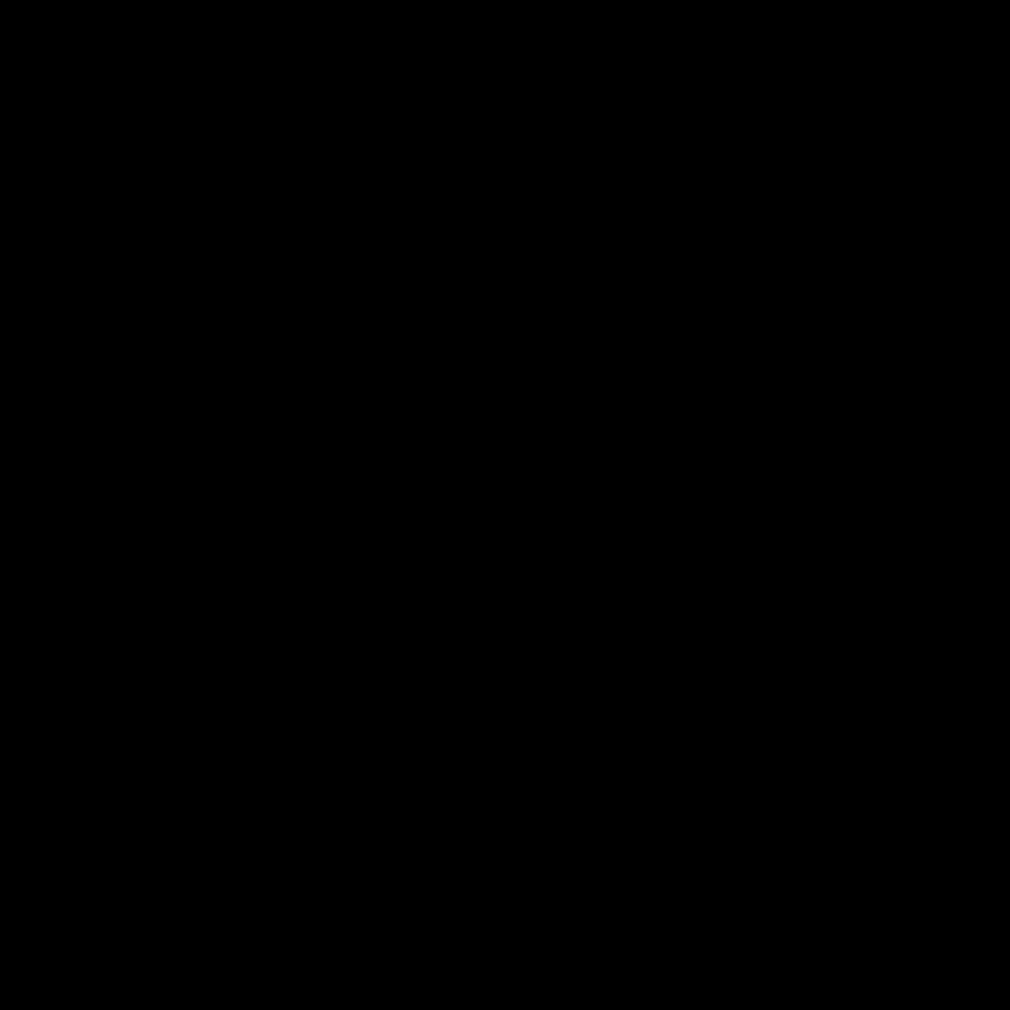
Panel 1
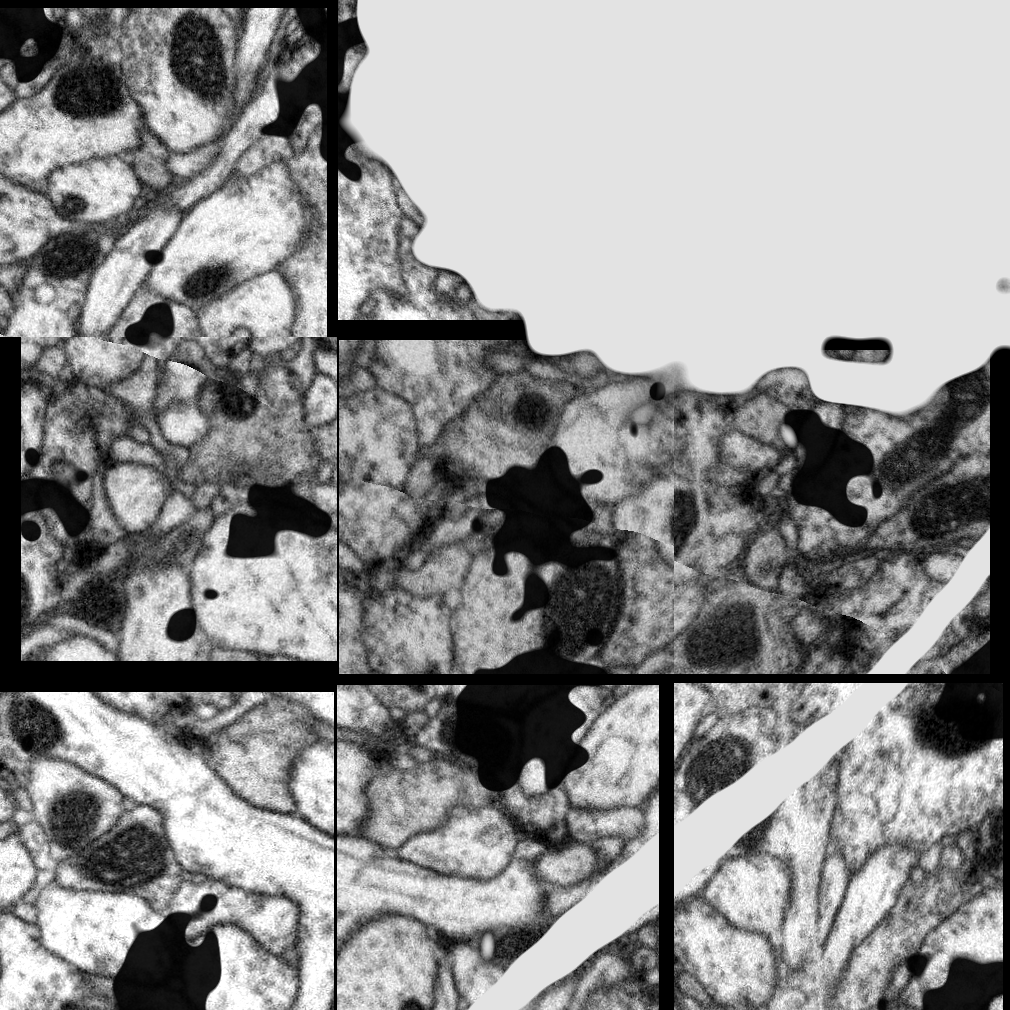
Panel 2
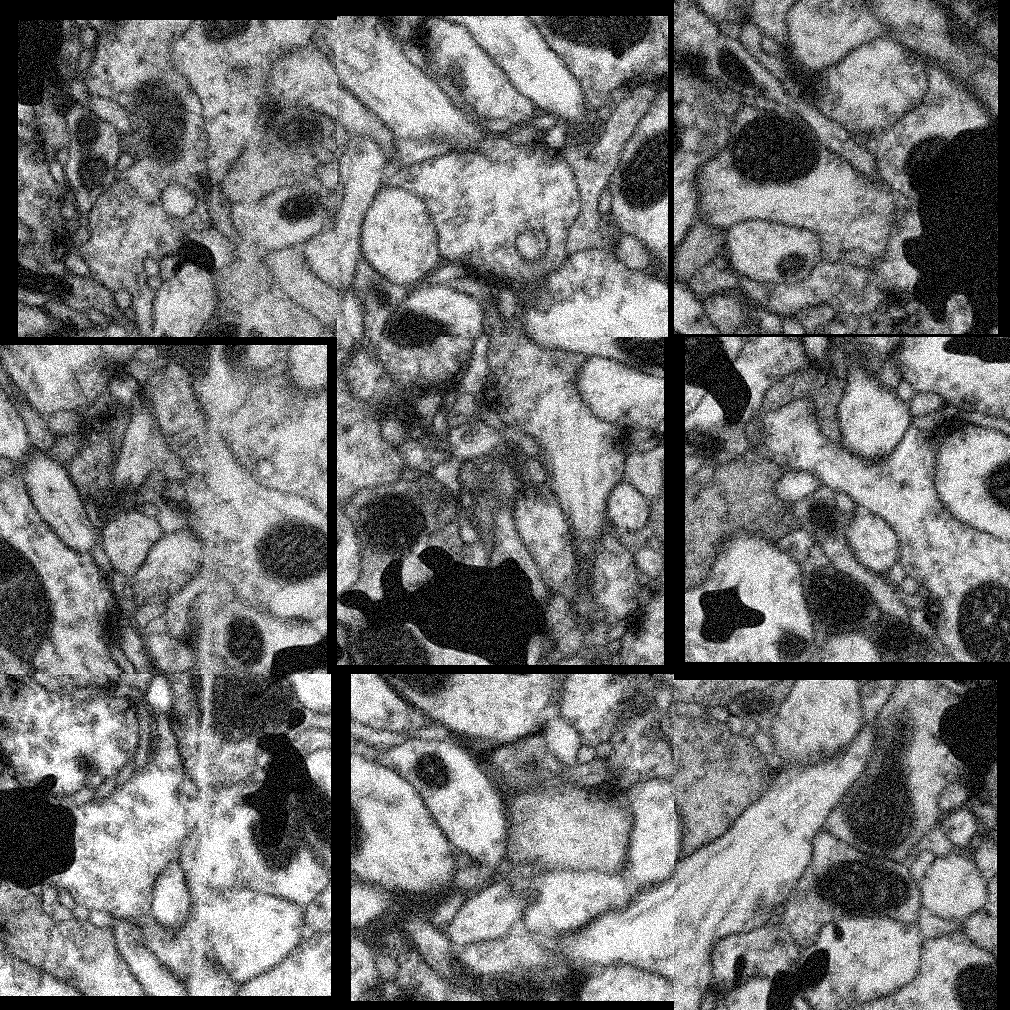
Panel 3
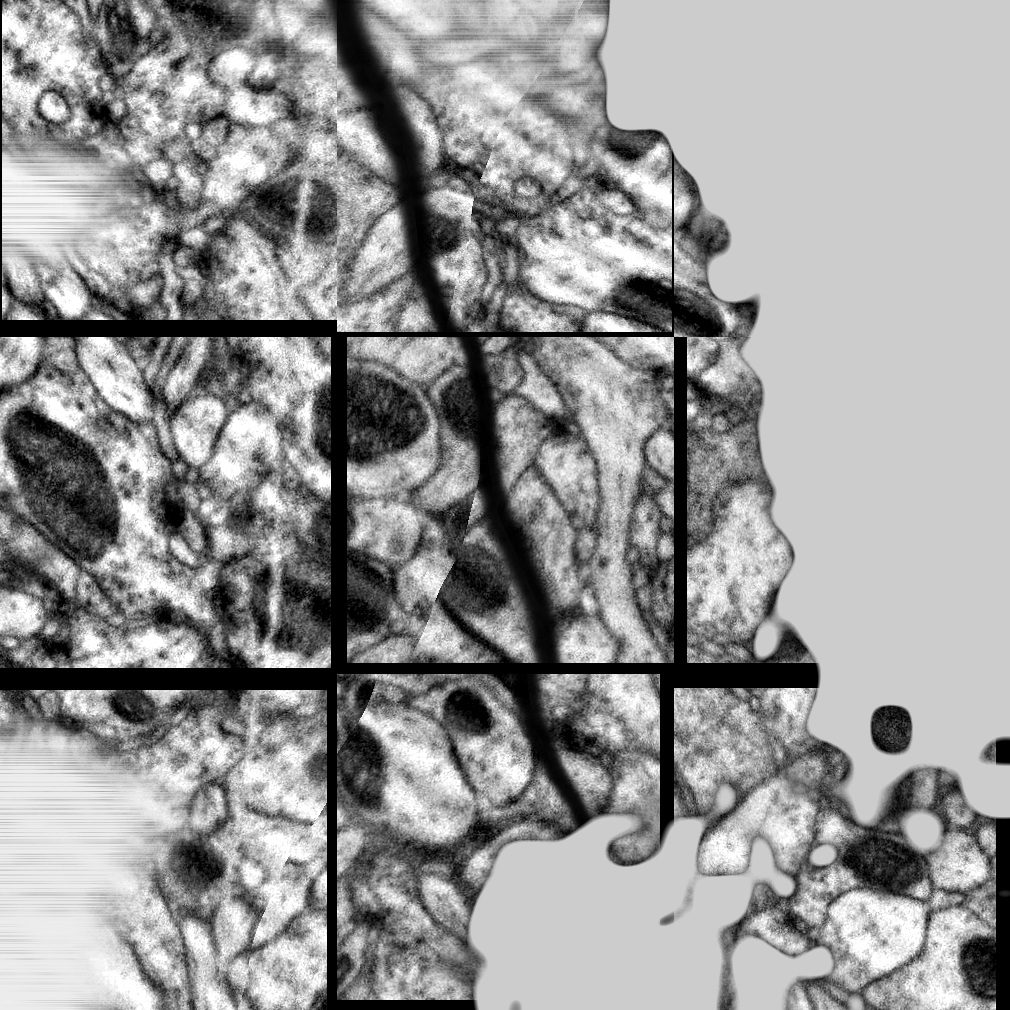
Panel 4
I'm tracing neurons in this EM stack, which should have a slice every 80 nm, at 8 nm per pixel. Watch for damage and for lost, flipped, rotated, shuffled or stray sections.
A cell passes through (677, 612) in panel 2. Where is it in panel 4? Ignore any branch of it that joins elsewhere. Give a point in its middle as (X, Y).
(432, 582)

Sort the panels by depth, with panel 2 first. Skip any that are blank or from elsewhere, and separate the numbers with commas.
2, 3, 4

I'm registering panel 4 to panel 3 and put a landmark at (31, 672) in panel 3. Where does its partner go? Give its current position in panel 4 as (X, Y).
(92, 573)

